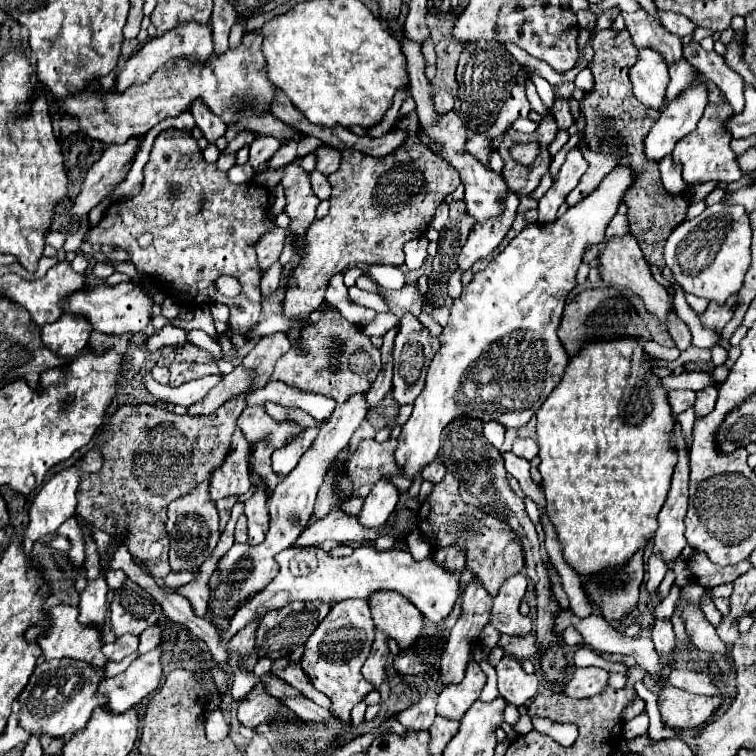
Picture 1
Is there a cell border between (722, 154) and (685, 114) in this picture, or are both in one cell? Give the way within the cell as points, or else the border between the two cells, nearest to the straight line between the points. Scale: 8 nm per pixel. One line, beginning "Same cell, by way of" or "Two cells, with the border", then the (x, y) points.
Two cells, with the border (671, 155), (678, 140), (681, 140), (697, 128), (698, 120), (703, 116), (704, 110), (709, 103)

